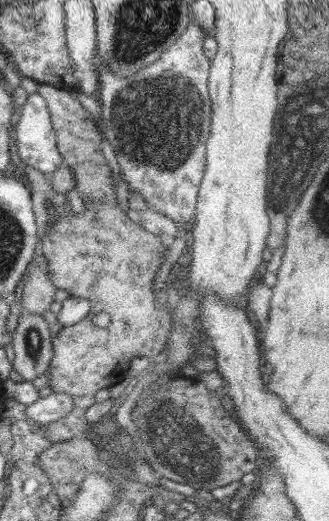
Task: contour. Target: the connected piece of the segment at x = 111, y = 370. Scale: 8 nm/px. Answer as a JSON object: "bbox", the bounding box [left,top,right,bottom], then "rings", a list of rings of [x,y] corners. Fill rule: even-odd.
{"bbox":[37,83,172,443],"rings":[[[40,83],[40,86],[37,89],[37,92],[44,97],[46,100],[50,116],[51,116],[51,125],[53,131],[55,132],[57,138],[57,149],[59,155],[68,162],[68,168],[72,170],[72,174],[74,174],[75,181],[77,182],[76,190],[82,198],[84,202],[84,211],[80,213],[74,213],[71,210],[67,209],[64,212],[60,213],[60,219],[56,219],[56,223],[54,225],[46,225],[46,234],[45,236],[40,238],[40,246],[39,253],[44,254],[44,256],[48,260],[48,276],[50,276],[50,280],[52,280],[52,284],[57,287],[57,289],[64,289],[64,291],[68,291],[70,296],[76,296],[82,299],[86,299],[89,301],[91,308],[88,312],[88,315],[78,321],[78,323],[74,323],[74,325],[68,325],[68,327],[63,327],[56,335],[52,336],[52,349],[54,350],[53,358],[50,360],[49,371],[50,371],[50,386],[52,386],[52,393],[54,392],[66,392],[70,394],[75,402],[75,407],[70,411],[70,413],[62,417],[60,421],[54,421],[54,423],[46,423],[44,424],[44,434],[41,436],[43,439],[52,440],[52,443],[60,443],[64,441],[71,440],[72,438],[79,436],[81,437],[86,431],[86,425],[88,425],[88,420],[86,420],[86,410],[92,405],[95,404],[95,394],[100,391],[100,389],[112,387],[112,385],[116,385],[119,381],[126,375],[126,370],[128,370],[129,362],[131,362],[135,357],[148,357],[151,360],[155,361],[160,358],[164,349],[166,349],[166,345],[168,343],[168,336],[170,336],[170,332],[172,331],[171,318],[170,318],[170,306],[165,305],[165,308],[160,307],[160,305],[156,304],[156,294],[152,285],[154,285],[154,277],[156,277],[156,273],[160,269],[161,265],[164,265],[164,262],[168,256],[167,249],[168,243],[161,238],[160,236],[154,235],[142,229],[139,225],[132,223],[130,217],[128,217],[126,211],[124,212],[118,202],[116,201],[115,194],[115,186],[113,185],[112,180],[112,172],[110,167],[107,165],[106,159],[103,157],[103,152],[101,151],[101,142],[102,136],[97,131],[97,121],[92,117],[90,112],[86,110],[82,106],[82,104],[72,98],[70,95],[70,91],[58,88],[56,86],[51,86],[50,84]],[[105,311],[109,313],[111,316],[111,325],[107,328],[100,328],[95,325],[92,321],[92,318],[95,314]]]}

